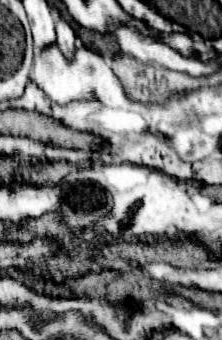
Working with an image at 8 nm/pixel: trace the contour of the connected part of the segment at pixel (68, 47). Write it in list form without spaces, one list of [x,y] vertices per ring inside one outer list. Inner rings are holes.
[[[57,16],[57,20],[55,20],[55,28],[57,28],[57,44],[59,44],[59,48],[63,50],[63,54],[67,58],[71,58],[71,54],[75,52],[75,44],[73,44],[75,32],[71,30],[71,26],[61,16]]]

